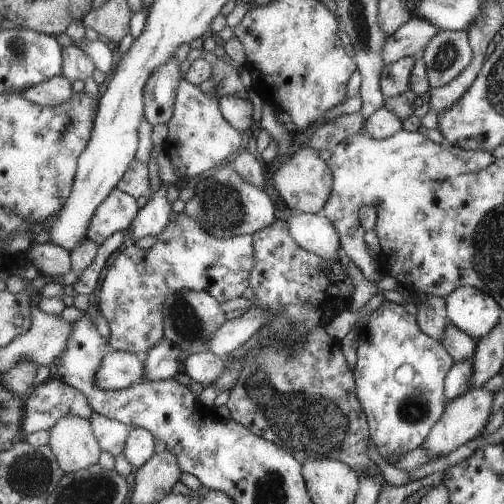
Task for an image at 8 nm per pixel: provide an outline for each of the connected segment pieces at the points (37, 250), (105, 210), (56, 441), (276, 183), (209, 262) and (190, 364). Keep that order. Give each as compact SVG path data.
M32 241L25 256L41 274L63 276L72 269L71 251L55 243Z
M115 188L93 215L87 237L98 245L103 244L116 232L128 230L129 224L132 224L131 220L137 213L133 197Z
M65 415L51 432L52 449L66 473L74 473L100 462L103 450L90 419Z
M303 145L295 149L277 170L269 171L268 182L293 213L319 213L331 194L333 174L328 163L317 156L315 149Z
M178 213L177 218L169 221L155 237L155 244L149 248L142 249L132 243L122 249L113 264L109 266L102 282L99 310L109 324L109 345L115 351L143 355L163 340L165 318L161 316L161 304L168 293L205 291L216 301L223 302L241 296L243 290L249 286L249 272L254 266L251 235L233 235L217 239L202 230L197 219L185 213Z
M209 351L187 355L181 360L184 373L202 387L211 385L226 367L226 360Z

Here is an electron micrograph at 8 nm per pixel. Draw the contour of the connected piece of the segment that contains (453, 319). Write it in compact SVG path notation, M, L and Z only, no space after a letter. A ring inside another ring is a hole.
M463 285L444 298L444 309L441 311L447 322L456 326L459 330L468 334L473 340L484 337L492 326L497 324L501 308L492 295L485 294L484 291L475 287Z

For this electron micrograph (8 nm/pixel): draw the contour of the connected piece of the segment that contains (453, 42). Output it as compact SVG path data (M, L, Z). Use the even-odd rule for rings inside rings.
M465 30L437 31L423 47L420 56L426 66L430 88L447 84L472 61L472 56Z

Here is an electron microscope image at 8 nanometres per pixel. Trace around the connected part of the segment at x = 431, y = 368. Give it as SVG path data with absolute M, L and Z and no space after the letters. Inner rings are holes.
M383 299L379 307L368 314L366 323L359 332L353 378L356 397L360 399L360 405L368 415L370 440L385 462L392 465L400 454L419 447L428 436L429 429L443 416L444 406L448 402L444 394L444 378L452 366L452 355L439 340L431 338L420 329L416 318L408 314L403 305ZM403 364L409 364L413 370L413 377L409 382L398 382L393 375Z

